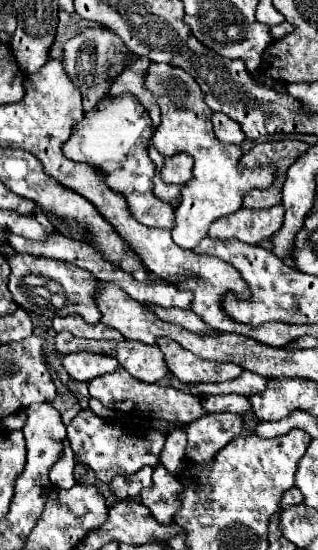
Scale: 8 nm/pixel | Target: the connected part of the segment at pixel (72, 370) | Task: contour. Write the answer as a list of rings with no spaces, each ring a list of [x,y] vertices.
[[[88,351],[70,353],[62,359],[62,363],[68,375],[76,381],[90,381],[98,375],[112,373],[118,367],[118,361],[114,357],[102,353],[88,353]]]

